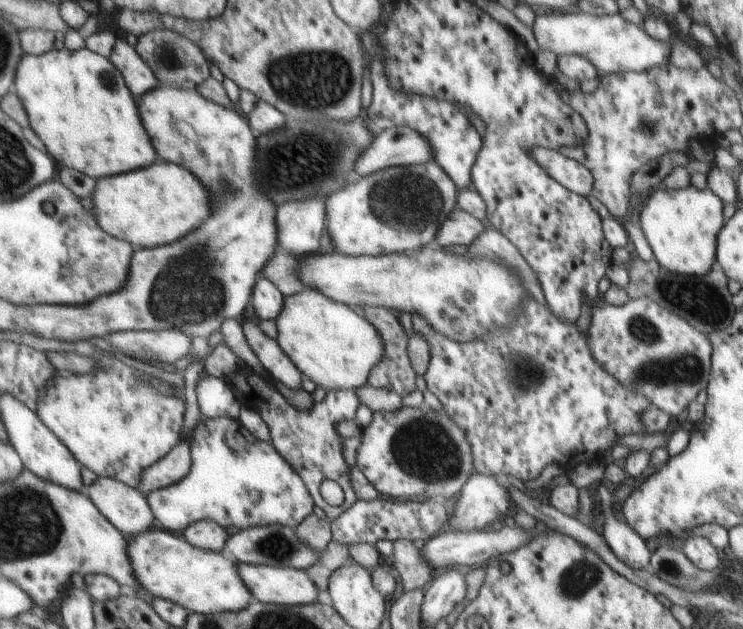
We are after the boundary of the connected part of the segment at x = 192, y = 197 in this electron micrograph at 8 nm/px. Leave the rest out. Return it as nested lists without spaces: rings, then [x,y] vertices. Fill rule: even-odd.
[[[159,160],[143,170],[97,180],[91,199],[101,228],[139,250],[184,239],[209,216],[209,198],[203,184],[188,169]]]

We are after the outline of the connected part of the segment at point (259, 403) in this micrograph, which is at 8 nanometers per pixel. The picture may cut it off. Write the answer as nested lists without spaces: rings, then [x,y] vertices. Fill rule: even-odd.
[[[239,368],[227,378],[230,391],[235,389],[241,391],[241,401],[247,400],[245,405],[257,410],[259,417],[267,426],[270,444],[276,448],[276,452],[284,458],[285,462],[297,472],[301,478],[305,489],[311,496],[315,506],[318,506],[324,513],[328,521],[336,520],[348,511],[349,506],[355,502],[355,494],[349,484],[349,470],[345,466],[345,460],[341,456],[341,438],[333,430],[337,422],[352,420],[355,408],[357,408],[357,397],[355,390],[326,391],[326,395],[321,402],[314,402],[309,410],[296,410],[289,406],[271,384],[267,384],[267,377],[256,375],[249,368]],[[323,480],[333,480],[337,482],[343,490],[343,504],[341,506],[329,506],[323,502],[319,496],[319,484]]]

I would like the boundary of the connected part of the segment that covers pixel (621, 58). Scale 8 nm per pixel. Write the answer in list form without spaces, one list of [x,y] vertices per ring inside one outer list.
[[[559,11],[534,16],[533,37],[537,46],[551,54],[575,54],[587,58],[599,76],[615,72],[645,72],[649,68],[669,65],[671,41],[649,37],[639,24],[631,24],[619,13],[606,16],[590,16],[588,13],[567,14]]]

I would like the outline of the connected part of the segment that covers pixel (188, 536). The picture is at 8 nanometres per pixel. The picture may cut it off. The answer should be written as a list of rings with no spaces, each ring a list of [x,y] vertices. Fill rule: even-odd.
[[[199,520],[192,523],[182,531],[183,540],[193,548],[222,552],[225,542],[228,540],[227,532],[222,530],[211,520]]]

